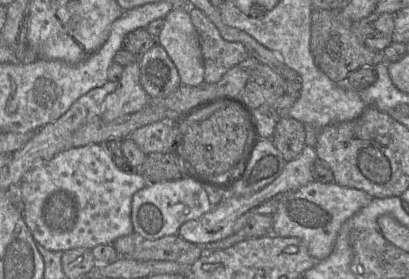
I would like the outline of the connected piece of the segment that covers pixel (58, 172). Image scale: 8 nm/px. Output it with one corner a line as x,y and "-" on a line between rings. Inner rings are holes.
93,143
84,146
71,147
65,149
59,152
58,154
56,154
49,161
28,171
23,176
23,178
21,179
18,185
19,204
22,206
22,217
24,219
24,222
29,228
32,237
37,245
41,245
45,249
51,251
60,251
60,252
64,252
70,249
77,249
77,248
92,249
95,246
101,244
111,245
117,238
130,235
133,233
133,225
131,222
132,197
137,191
141,190
148,184
151,183
148,183
141,175
137,173
129,173
120,169
101,144

